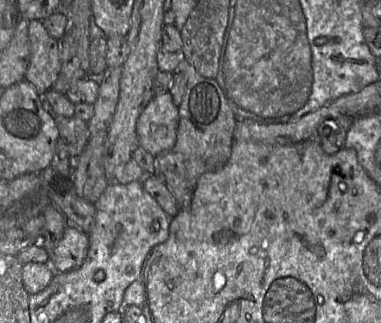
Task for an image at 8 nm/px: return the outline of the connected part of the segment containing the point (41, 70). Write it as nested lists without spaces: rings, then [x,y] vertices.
[[[40,20],[29,21],[28,37],[30,58],[25,80],[33,85],[38,95],[43,96],[58,77],[60,45]]]

